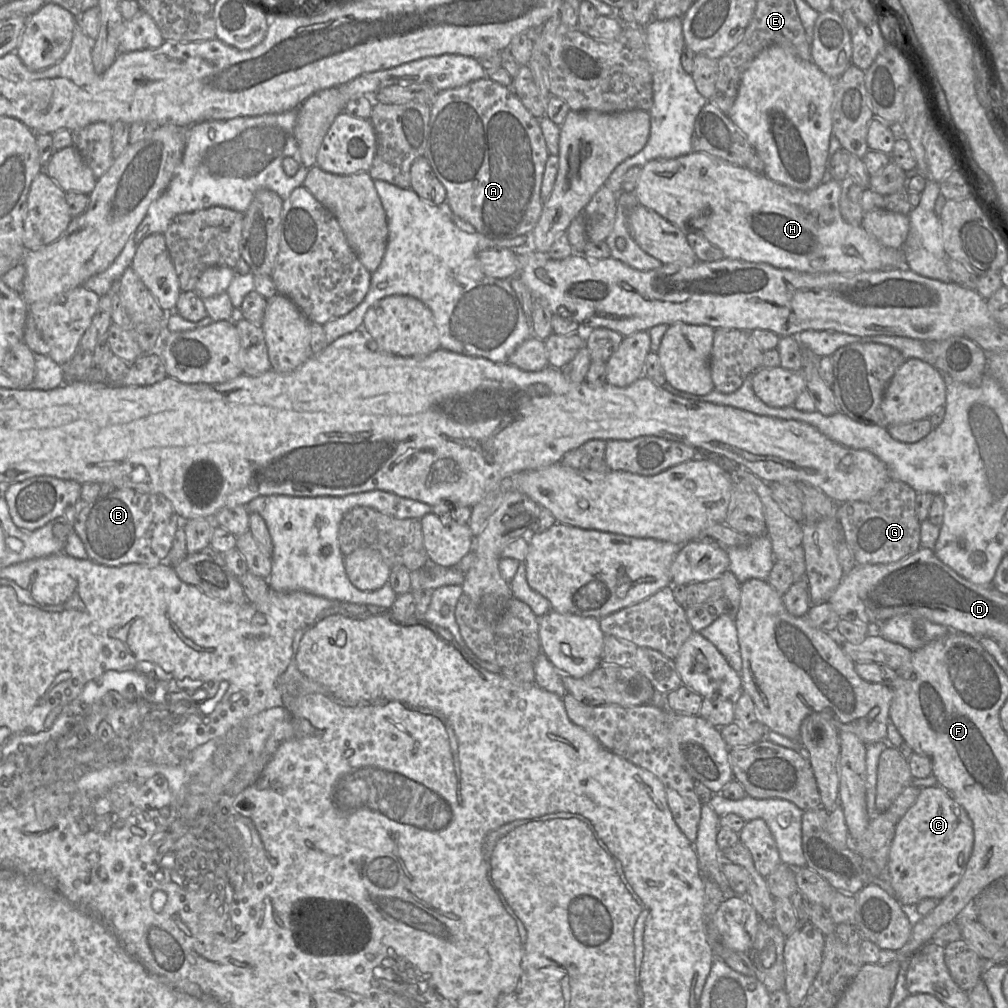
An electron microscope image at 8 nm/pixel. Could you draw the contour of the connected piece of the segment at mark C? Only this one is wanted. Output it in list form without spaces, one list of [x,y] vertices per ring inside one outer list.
[[[942,787],[920,789],[915,803],[896,824],[888,862],[888,879],[891,892],[898,902],[907,909],[924,898],[941,900],[959,882],[969,861],[974,843],[972,822],[964,808]]]

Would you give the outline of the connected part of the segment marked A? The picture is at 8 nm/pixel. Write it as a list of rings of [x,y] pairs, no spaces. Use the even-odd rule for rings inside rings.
[[[487,77],[443,90],[431,103],[429,138],[424,157],[445,187],[448,209],[489,239],[531,236],[543,209],[541,186],[549,155],[540,120],[525,108],[511,88]]]

